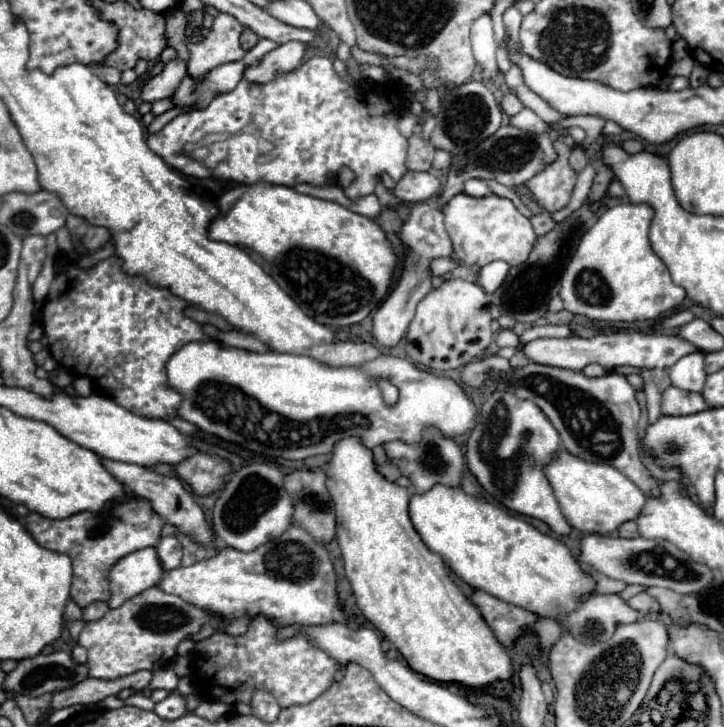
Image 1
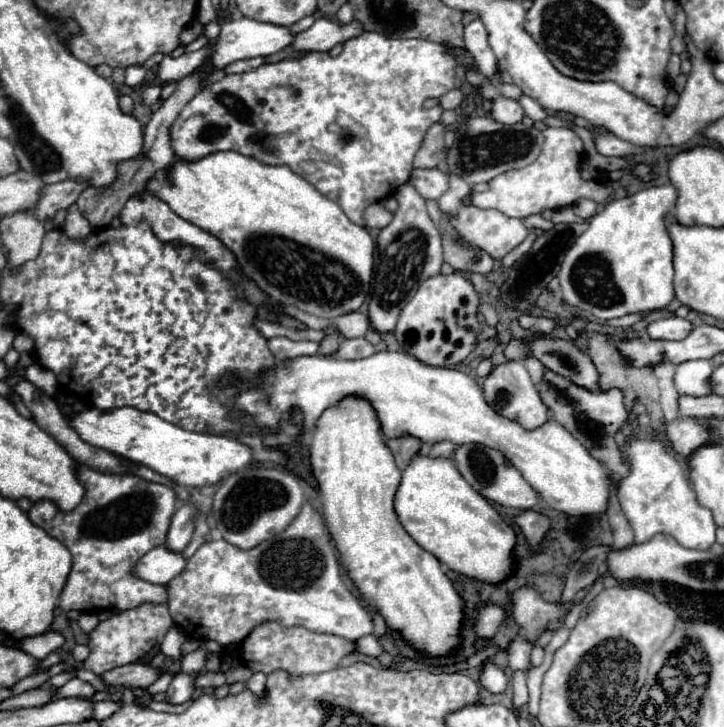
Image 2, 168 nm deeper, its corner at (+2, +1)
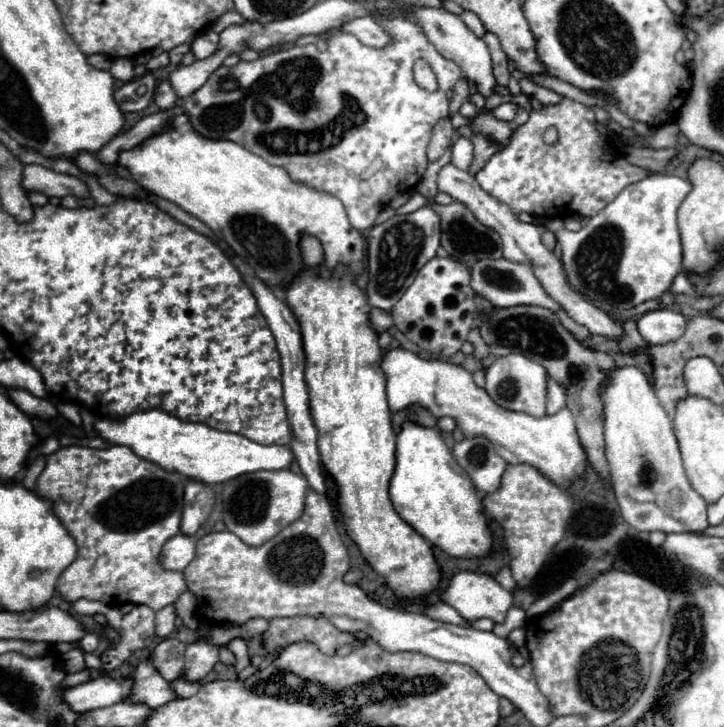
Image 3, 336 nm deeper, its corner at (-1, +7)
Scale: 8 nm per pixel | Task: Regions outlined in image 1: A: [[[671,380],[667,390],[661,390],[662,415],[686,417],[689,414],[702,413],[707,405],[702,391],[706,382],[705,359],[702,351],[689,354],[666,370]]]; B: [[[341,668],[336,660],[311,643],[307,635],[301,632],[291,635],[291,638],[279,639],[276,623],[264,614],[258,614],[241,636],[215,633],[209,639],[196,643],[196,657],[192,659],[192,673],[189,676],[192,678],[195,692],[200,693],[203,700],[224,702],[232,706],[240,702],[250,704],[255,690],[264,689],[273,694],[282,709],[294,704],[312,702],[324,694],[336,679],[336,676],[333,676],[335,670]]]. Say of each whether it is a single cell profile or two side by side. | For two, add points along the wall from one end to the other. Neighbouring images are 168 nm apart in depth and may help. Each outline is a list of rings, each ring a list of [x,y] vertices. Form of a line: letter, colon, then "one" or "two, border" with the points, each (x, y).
A: two, border (668, 384), (687, 391), (701, 393)
B: one

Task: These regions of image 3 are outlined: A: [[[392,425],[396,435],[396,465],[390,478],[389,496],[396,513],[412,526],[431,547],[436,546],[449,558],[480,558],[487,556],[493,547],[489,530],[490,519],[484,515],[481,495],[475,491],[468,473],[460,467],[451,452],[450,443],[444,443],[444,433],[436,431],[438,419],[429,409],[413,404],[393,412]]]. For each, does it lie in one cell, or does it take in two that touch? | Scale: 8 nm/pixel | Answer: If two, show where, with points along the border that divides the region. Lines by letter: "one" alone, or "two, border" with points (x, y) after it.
A: two, border (434, 427), (423, 426), (414, 420), (407, 419), (397, 432)

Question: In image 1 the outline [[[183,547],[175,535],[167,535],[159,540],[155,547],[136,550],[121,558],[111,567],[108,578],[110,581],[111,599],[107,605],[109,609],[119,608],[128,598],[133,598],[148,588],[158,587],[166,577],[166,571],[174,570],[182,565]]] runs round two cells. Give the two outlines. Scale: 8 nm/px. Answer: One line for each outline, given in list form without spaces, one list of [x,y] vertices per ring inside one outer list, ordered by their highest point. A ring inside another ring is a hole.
[[[167,535],[155,545],[159,559],[166,571],[174,570],[182,565],[183,547],[175,535]]]
[[[156,548],[131,552],[116,562],[109,572],[111,599],[106,602],[109,609],[119,608],[128,598],[148,588],[158,587],[164,577],[166,569]]]

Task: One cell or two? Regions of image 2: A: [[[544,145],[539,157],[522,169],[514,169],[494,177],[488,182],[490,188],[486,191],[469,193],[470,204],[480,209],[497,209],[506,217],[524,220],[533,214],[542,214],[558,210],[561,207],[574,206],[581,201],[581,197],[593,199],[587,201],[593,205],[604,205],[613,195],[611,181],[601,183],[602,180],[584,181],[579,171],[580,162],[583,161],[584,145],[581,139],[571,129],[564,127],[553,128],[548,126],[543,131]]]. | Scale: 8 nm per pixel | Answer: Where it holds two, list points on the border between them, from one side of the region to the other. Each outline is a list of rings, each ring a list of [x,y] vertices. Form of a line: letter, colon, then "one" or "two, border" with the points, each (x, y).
A: one

